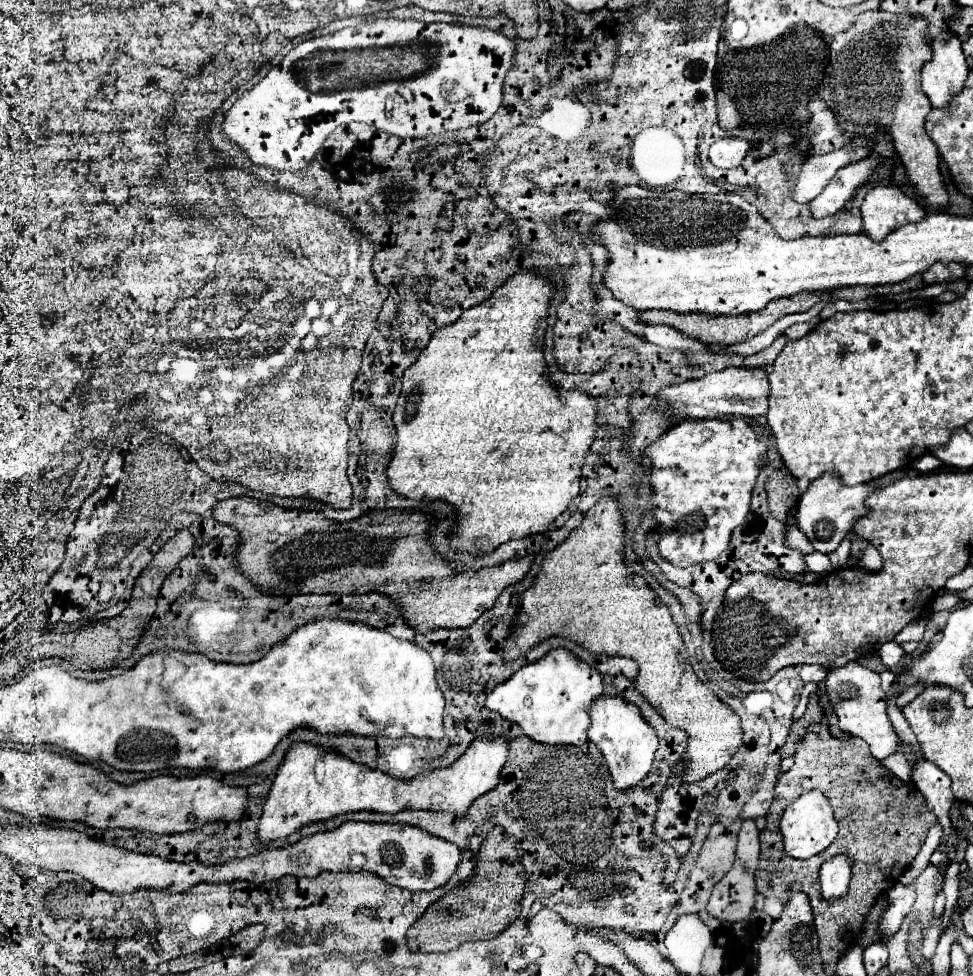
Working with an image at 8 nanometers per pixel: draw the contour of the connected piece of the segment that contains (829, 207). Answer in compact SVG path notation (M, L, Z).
M864 158L860 162L840 168L840 172L836 172L836 176L828 182L828 186L810 202L812 216L826 218L844 208L844 204L852 200L856 188L870 178L876 166L878 166L876 158Z

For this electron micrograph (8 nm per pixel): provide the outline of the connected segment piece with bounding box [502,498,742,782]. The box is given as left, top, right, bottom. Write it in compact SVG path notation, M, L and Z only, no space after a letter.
M602 498L594 504L588 514L582 518L580 526L570 532L570 536L552 552L546 554L544 564L534 580L534 584L524 590L520 614L514 618L514 632L504 642L504 662L512 662L536 644L546 638L560 636L566 640L574 640L584 646L592 654L604 656L626 656L638 664L638 676L634 678L636 690L648 700L650 706L670 724L688 734L686 762L682 766L682 776L688 782L698 782L718 770L722 770L736 748L742 744L742 728L740 718L722 704L694 674L692 666L686 660L686 648L678 634L678 628L672 622L670 610L656 598L656 594L648 588L644 578L632 574L628 566L622 562L624 548L624 526L622 516L616 508L614 498Z

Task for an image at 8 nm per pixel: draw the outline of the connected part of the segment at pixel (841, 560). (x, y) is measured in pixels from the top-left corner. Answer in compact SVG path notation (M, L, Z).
M849 533L841 542L840 546L834 552L832 552L832 554L828 555L834 570L840 570L840 568L847 567L852 537L853 533Z

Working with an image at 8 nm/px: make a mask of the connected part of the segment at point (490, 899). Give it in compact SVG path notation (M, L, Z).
M494 826L488 832L476 860L474 878L434 902L426 914L408 928L406 940L410 952L450 952L464 942L490 940L520 916L520 902L528 884L528 874L520 862L516 840L506 834L502 826Z

